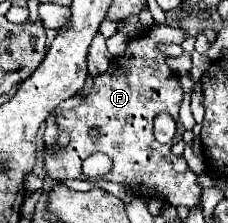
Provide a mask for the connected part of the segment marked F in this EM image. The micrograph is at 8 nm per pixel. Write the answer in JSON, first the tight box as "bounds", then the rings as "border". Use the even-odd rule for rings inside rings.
{"bounds":[44,26,200,206],"border":[[[150,26],[144,34],[132,38],[128,42],[128,54],[114,60],[112,68],[98,78],[94,78],[94,88],[86,96],[86,104],[78,108],[56,114],[58,130],[66,130],[70,134],[68,146],[60,148],[58,142],[54,146],[44,148],[44,170],[50,178],[64,182],[68,178],[86,180],[82,174],[82,162],[94,154],[102,152],[112,158],[114,166],[104,176],[104,180],[118,182],[128,192],[136,192],[140,198],[158,198],[172,206],[196,206],[200,202],[200,188],[196,182],[196,174],[186,164],[184,156],[172,154],[172,144],[160,144],[154,138],[154,118],[160,112],[168,112],[176,122],[174,142],[182,140],[184,126],[178,118],[178,110],[184,98],[180,88],[178,74],[172,72],[166,64],[166,56],[160,52],[160,44],[182,44],[186,40],[186,32],[172,26]],[[90,130],[98,130],[96,136],[90,136]]]}

